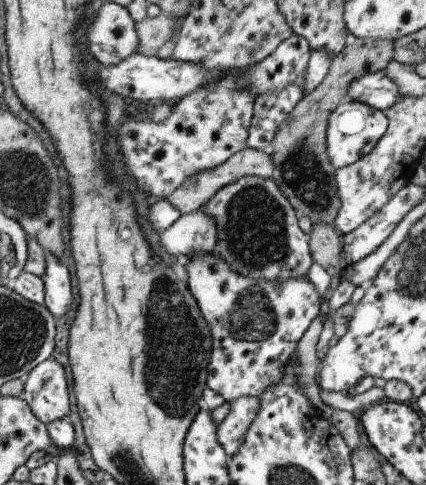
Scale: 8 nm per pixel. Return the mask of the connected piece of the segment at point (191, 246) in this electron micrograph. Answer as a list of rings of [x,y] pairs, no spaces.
[[[202,207],[181,215],[178,220],[160,233],[162,248],[172,256],[188,259],[196,252],[210,254],[217,246],[216,222]]]

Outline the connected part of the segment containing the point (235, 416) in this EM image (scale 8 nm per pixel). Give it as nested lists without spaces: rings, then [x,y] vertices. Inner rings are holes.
[[[242,396],[242,398],[231,400],[229,404],[230,414],[217,425],[216,436],[226,454],[234,456],[238,452],[248,428],[252,426],[252,422],[258,416],[260,398]]]

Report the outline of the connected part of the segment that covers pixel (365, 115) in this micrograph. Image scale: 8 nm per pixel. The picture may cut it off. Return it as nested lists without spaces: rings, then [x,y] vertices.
[[[358,101],[340,105],[330,114],[328,119],[328,130],[326,130],[328,163],[337,169],[358,162],[372,152],[380,138],[387,133],[388,127],[388,117],[382,110],[372,108],[372,106]]]

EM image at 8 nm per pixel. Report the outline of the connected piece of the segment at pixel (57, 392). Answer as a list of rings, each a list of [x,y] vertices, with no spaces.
[[[52,356],[31,370],[24,379],[21,397],[45,425],[70,414],[68,382],[64,367]]]

